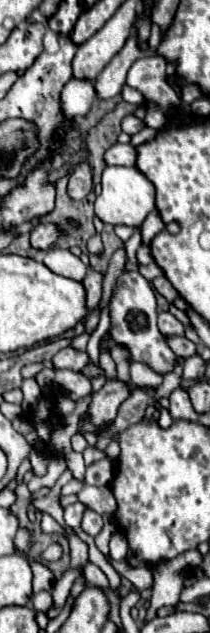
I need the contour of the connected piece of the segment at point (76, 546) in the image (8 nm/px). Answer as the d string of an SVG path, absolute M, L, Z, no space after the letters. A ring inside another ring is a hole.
M73 535L69 539L69 547L71 547L71 563L69 563L69 569L83 567L89 561L87 559L87 545L77 535Z

